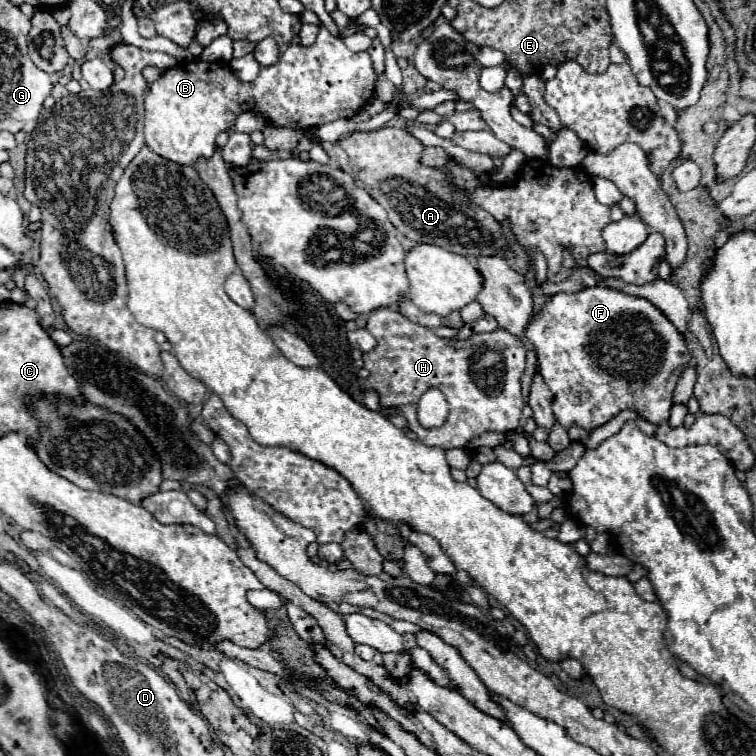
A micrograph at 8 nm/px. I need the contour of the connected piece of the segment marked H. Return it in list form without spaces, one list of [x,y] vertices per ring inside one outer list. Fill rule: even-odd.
[[[378,308],[372,312],[366,330],[372,332],[378,344],[362,356],[364,368],[370,370],[370,378],[362,382],[362,388],[374,388],[380,394],[382,408],[400,408],[408,420],[408,428],[416,432],[422,444],[454,450],[466,448],[484,432],[506,434],[518,428],[522,416],[520,376],[526,368],[526,348],[510,332],[498,328],[456,344],[408,320],[398,308]],[[430,388],[438,388],[450,404],[448,420],[432,430],[422,428],[416,418],[416,404]]]

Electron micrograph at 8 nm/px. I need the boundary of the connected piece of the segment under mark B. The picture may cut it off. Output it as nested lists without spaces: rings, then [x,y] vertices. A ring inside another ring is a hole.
[[[320,26],[320,34],[312,46],[290,44],[276,64],[260,70],[254,82],[242,82],[236,78],[236,74],[230,70],[228,64],[212,66],[202,60],[184,62],[184,64],[178,64],[176,68],[164,70],[162,76],[152,84],[150,92],[146,94],[146,102],[144,102],[146,104],[146,120],[144,120],[146,146],[158,156],[172,160],[180,166],[194,166],[198,158],[210,158],[214,154],[216,136],[224,130],[230,130],[226,126],[236,124],[238,112],[262,114],[270,126],[296,128],[296,130],[318,128],[322,124],[328,124],[340,118],[352,118],[360,110],[360,106],[366,106],[366,102],[374,96],[376,78],[378,76],[370,64],[368,52],[348,50],[346,44],[338,36],[332,36],[324,26]]]

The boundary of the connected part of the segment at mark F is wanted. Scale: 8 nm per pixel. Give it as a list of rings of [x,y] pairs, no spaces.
[[[606,286],[584,288],[584,290],[574,292],[574,294],[558,292],[558,294],[554,294],[554,296],[550,296],[550,300],[546,302],[546,306],[544,306],[544,308],[534,316],[534,320],[528,324],[528,328],[526,328],[526,338],[532,342],[532,346],[534,346],[536,354],[538,354],[538,364],[540,364],[538,370],[540,370],[544,382],[550,384],[550,392],[554,394],[554,416],[556,416],[556,422],[558,422],[560,426],[564,426],[566,430],[572,428],[572,426],[580,426],[580,428],[584,428],[588,434],[592,434],[598,426],[606,424],[606,422],[608,422],[610,418],[614,418],[618,412],[622,412],[622,410],[636,410],[636,412],[640,414],[640,418],[644,418],[644,420],[648,420],[650,424],[656,426],[656,438],[658,438],[660,442],[664,442],[666,446],[682,448],[682,446],[690,446],[690,444],[712,444],[718,452],[722,452],[722,454],[734,464],[734,468],[738,468],[738,470],[742,470],[742,472],[748,472],[748,470],[754,466],[754,454],[752,454],[752,450],[750,450],[750,446],[748,446],[746,436],[744,436],[742,430],[740,430],[738,426],[734,426],[726,416],[720,416],[720,414],[698,414],[696,422],[694,422],[690,428],[686,428],[686,426],[674,428],[674,426],[668,424],[670,408],[672,408],[672,392],[674,392],[676,380],[668,380],[668,382],[664,382],[664,384],[660,384],[660,386],[644,386],[644,298],[630,296],[630,294],[624,294],[624,292],[606,288]]]

